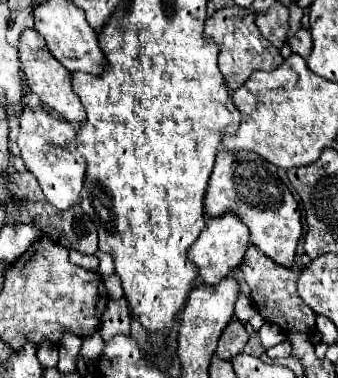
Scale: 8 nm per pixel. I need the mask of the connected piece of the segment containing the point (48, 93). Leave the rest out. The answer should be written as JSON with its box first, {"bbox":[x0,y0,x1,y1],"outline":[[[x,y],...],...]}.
{"bbox":[18,29,86,125],"outline":[[[26,29],[20,37],[20,45],[18,45],[18,51],[20,51],[20,63],[24,67],[24,73],[26,73],[26,83],[30,87],[32,93],[38,93],[42,103],[54,111],[58,111],[68,123],[72,125],[82,125],[84,119],[86,119],[86,113],[84,113],[84,107],[78,99],[78,95],[72,91],[72,77],[70,77],[70,71],[66,71],[62,67],[62,63],[58,59],[54,59],[54,55],[48,51],[44,39],[34,31],[34,29]]]}

